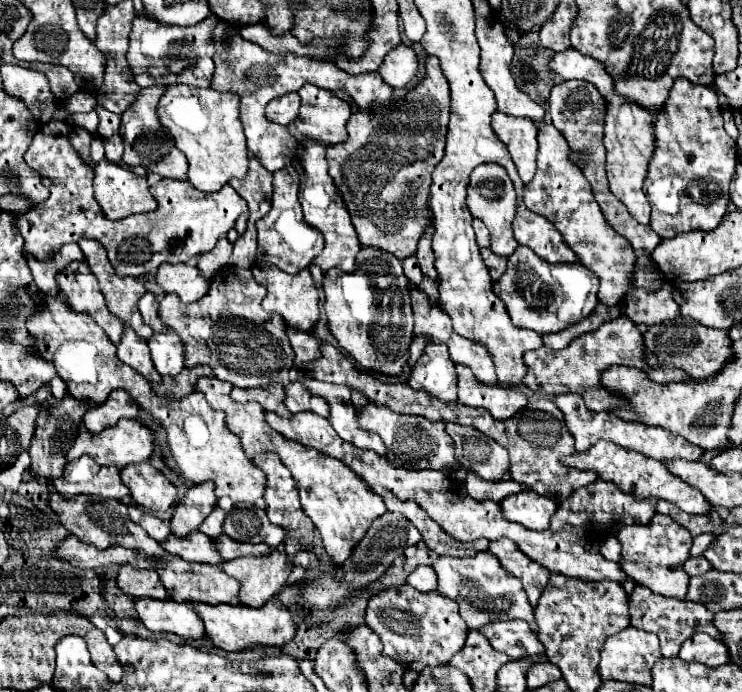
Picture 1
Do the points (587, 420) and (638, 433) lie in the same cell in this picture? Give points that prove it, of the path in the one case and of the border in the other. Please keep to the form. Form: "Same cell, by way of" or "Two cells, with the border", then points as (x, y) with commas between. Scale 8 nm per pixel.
Same cell, by way of (627, 440)

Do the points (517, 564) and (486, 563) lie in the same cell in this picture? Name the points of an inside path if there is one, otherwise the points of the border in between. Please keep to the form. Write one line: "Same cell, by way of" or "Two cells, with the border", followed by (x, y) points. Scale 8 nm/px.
Two cells, with the border (488, 551), (498, 558), (500, 564), (506, 570), (509, 570), (510, 574), (520, 578), (530, 604), (535, 607)

